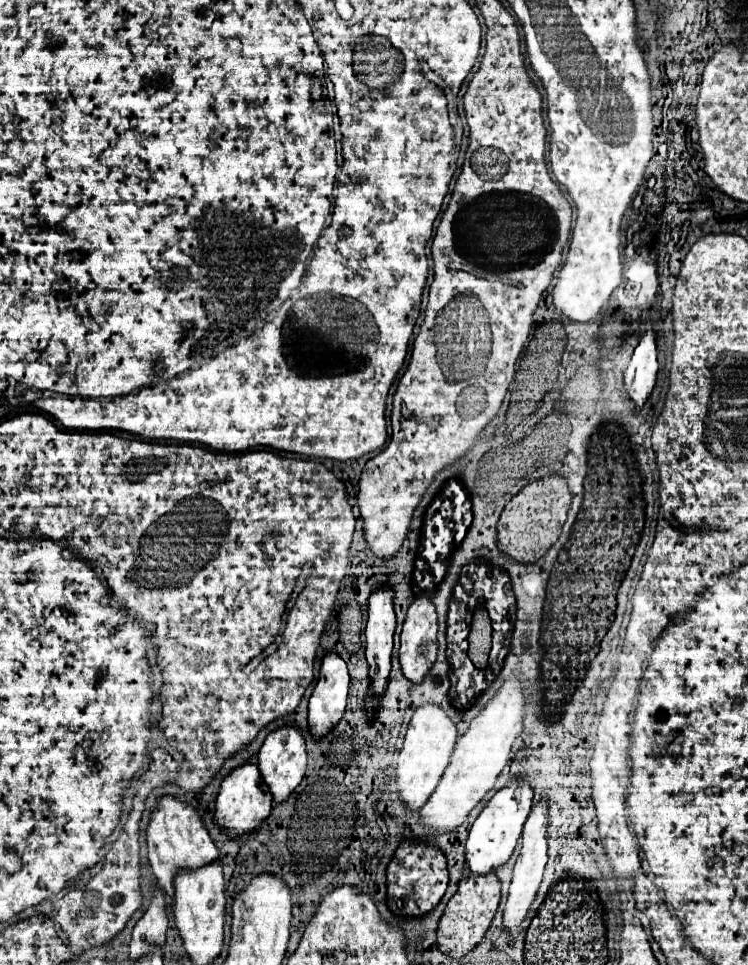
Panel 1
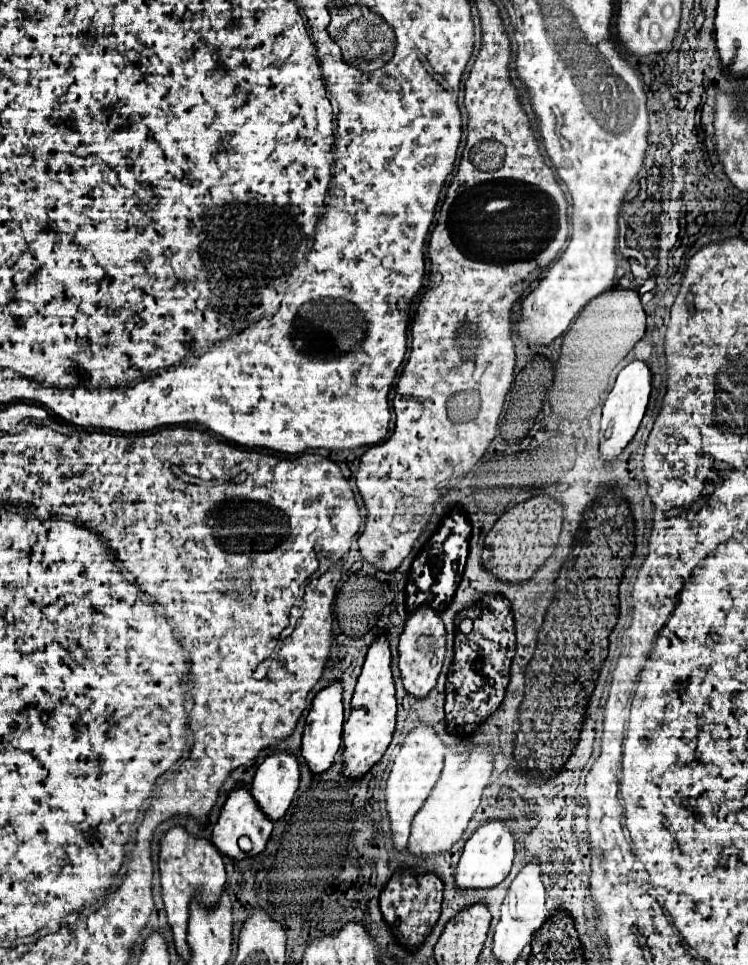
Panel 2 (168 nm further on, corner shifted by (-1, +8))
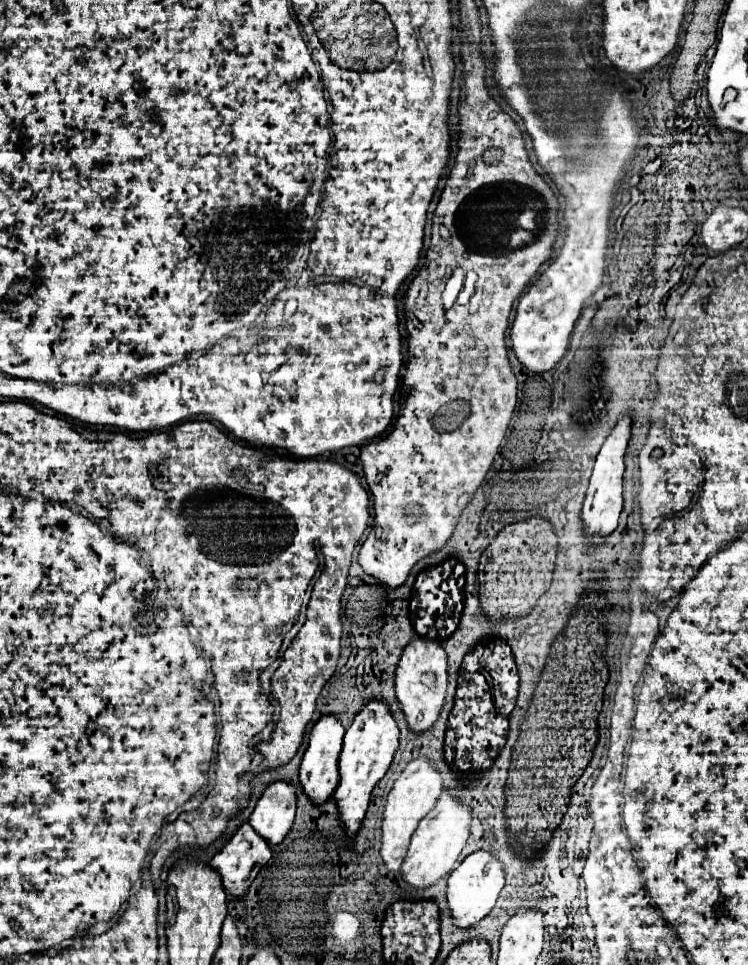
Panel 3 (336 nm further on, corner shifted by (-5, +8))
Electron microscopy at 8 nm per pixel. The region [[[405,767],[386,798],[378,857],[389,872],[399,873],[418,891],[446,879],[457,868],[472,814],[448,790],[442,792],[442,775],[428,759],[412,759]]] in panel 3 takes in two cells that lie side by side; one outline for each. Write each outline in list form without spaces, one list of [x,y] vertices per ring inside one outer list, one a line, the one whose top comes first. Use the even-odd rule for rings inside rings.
[[[423,757],[412,759],[394,783],[386,798],[384,820],[382,820],[381,844],[378,857],[391,873],[399,873],[406,857],[411,836],[419,822],[435,808],[442,795],[442,775]]]
[[[444,790],[435,808],[422,818],[411,836],[406,857],[399,870],[404,883],[418,891],[436,884],[440,879],[449,877],[449,874],[457,868],[460,852],[466,846],[470,820],[472,820],[472,814],[469,806],[464,806],[448,790]]]

